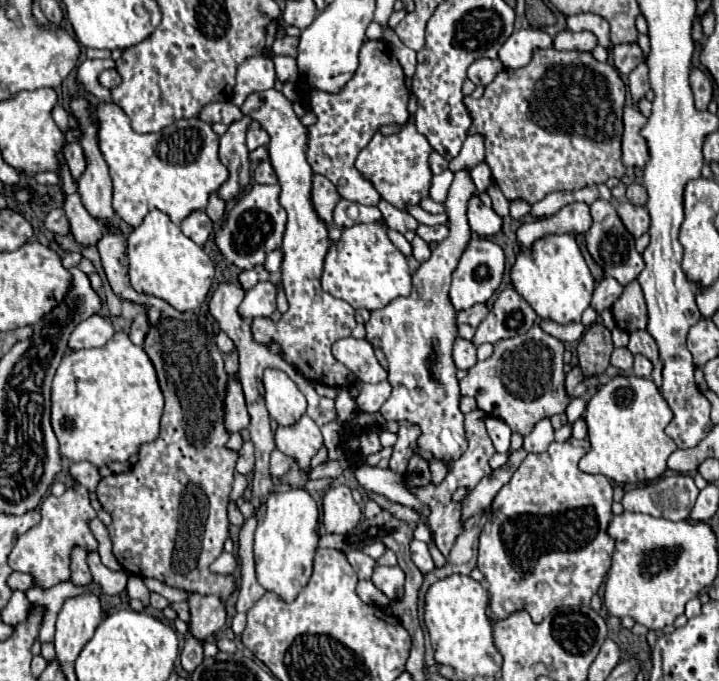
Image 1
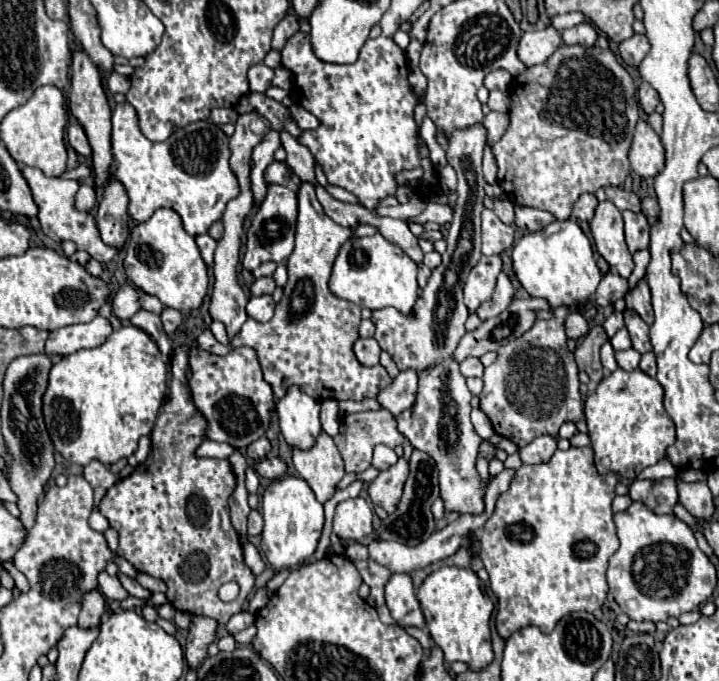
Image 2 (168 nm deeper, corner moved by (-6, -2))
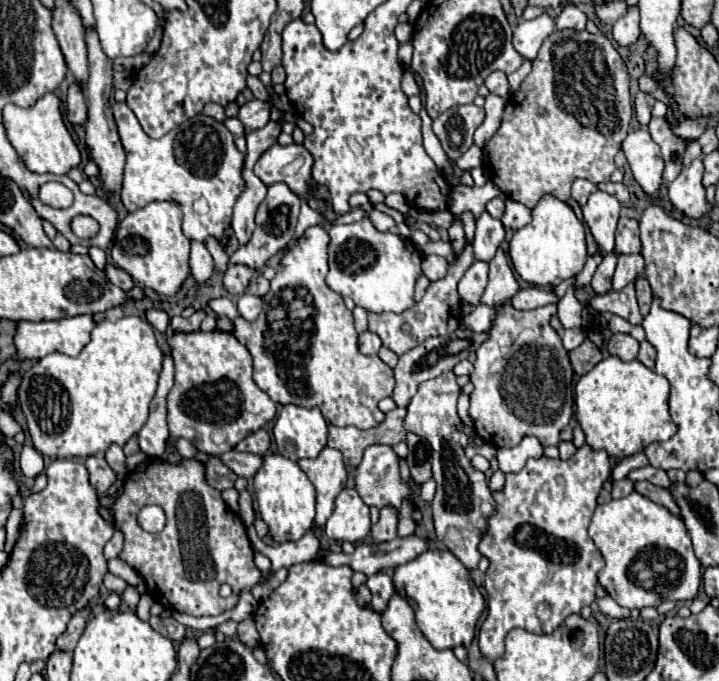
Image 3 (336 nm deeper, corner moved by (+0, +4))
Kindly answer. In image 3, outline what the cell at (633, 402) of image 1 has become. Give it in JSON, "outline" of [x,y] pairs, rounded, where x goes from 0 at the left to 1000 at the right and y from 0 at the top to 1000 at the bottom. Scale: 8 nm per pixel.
{"outline":[[[855,521],[833,530],[800,565],[800,612],[814,636],[816,653],[841,659],[850,671],[866,674],[892,665],[908,648],[928,648],[942,624],[930,609],[930,559],[900,542],[892,530],[864,530]]]}

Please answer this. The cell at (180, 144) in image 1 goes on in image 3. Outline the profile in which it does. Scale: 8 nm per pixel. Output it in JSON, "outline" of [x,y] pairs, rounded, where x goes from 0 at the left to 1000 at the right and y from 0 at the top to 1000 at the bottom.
{"outline":[[[160,151],[157,169],[166,201],[177,225],[168,295],[177,310],[191,310],[210,295],[243,295],[255,310],[255,342],[266,354],[285,357],[291,348],[307,351],[321,330],[321,310],[341,266],[335,260],[341,228],[327,216],[318,189],[288,169],[274,169],[243,186],[224,204],[210,204],[196,189],[177,151]]]}

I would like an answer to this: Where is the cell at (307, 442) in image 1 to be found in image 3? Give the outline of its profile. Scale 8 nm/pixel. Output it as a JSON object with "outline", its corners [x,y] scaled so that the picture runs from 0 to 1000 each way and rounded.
{"outline":[[[452,656],[441,674],[419,674],[416,686],[424,692],[430,706],[441,721],[441,756],[438,771],[452,774],[458,762],[469,727],[477,721],[483,709],[483,692],[469,659]]]}

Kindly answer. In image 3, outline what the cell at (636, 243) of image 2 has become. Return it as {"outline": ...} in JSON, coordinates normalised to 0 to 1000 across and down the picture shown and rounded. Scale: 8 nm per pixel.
{"outline":[[[864,319],[855,342],[855,372],[889,372],[892,369],[892,354],[889,354],[889,325],[886,322],[872,322]]]}

